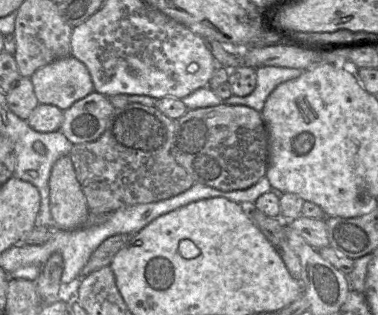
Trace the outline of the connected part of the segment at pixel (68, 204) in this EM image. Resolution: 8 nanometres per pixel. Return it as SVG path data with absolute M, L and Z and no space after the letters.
M70 154L54 163L49 188L53 227L73 230L86 226L90 211Z

